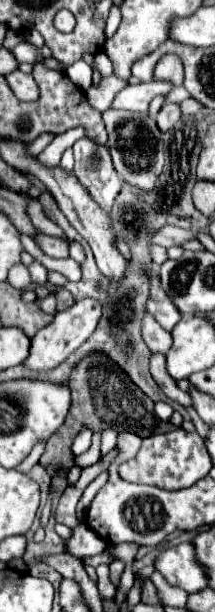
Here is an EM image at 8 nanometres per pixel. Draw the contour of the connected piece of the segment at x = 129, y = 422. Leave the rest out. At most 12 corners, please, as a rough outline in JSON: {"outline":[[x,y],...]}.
{"outline":[[105,353],[71,371],[73,399],[39,461],[49,477],[73,467],[83,427],[135,433],[173,429],[135,397],[127,373]]}

